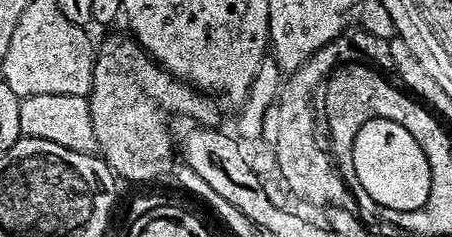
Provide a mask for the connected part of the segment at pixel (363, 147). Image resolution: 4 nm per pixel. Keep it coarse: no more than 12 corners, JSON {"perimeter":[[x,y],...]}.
{"perimeter":[[379,116],[353,144],[358,186],[384,210],[422,208],[430,168]]}

